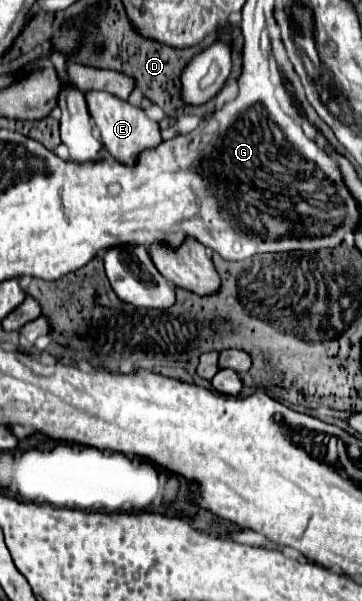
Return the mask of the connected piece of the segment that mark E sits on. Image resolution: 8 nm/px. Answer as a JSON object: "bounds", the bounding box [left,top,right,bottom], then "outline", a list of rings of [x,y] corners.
{"bounds":[86,90,162,166],"outline":[[[88,90],[86,94],[86,104],[88,104],[88,112],[100,132],[102,144],[104,148],[110,152],[110,156],[126,166],[134,166],[136,156],[152,146],[158,146],[162,142],[160,138],[160,128],[154,120],[150,120],[142,108],[134,108],[128,102],[108,94],[108,92],[96,92],[96,90]]]}

